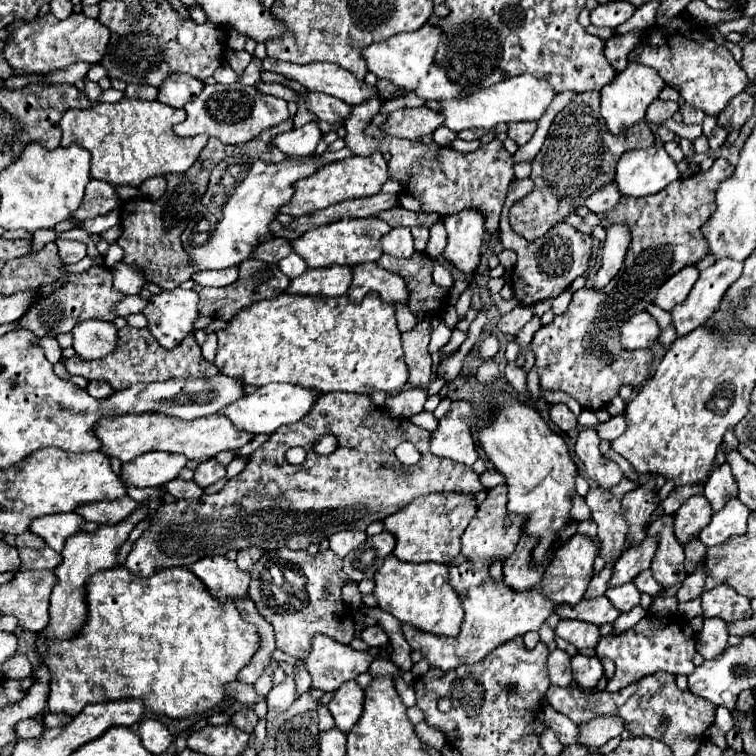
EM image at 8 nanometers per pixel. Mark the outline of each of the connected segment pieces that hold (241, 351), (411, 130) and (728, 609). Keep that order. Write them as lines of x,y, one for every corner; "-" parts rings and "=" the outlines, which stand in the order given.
279,294
277,298
267,298
263,302
255,302
255,306
249,306
247,310
239,310
239,314
235,314
235,320
231,320
227,324
227,328
217,332
219,336
219,346
217,346
217,354
215,354
215,366
219,368
219,372
223,372
225,376
241,376
245,384
253,384
253,386
265,386
271,382
289,382
289,384
299,384
305,388
313,388
319,390
323,394
327,392
357,392
357,394
373,394
377,390
383,392
399,392
409,378
409,370
407,364
403,360
403,350
401,350
401,332
397,330
397,320
395,320
395,308
391,304
385,304
379,300
377,294
367,294
359,304
351,302
347,296
341,298
325,298
325,296
293,296
293,294
=
427,106
401,108
389,114
387,122
381,126
381,132
395,138
419,140
421,136
433,134
441,124
443,124
443,114
429,110
=
727,584
707,590
701,596
701,600
703,600
703,616
707,618
721,618
725,622
733,622
733,620
743,620
753,616
749,598
737,594

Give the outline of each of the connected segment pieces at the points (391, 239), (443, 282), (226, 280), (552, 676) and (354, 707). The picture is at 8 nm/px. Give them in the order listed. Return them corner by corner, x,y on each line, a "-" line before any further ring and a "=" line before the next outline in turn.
391,228
387,236
381,238
381,248
383,252
395,256
395,258
409,258
415,254
413,248
413,236
409,228
=
433,260
433,266
435,266
435,270
433,270
433,282
435,282
437,286
441,286
443,290
449,290
449,288
453,286
453,278
451,278
449,270
443,268
437,260
=
231,266
225,270
201,270
195,272
191,278
199,284
199,286
229,286
235,282
235,278
239,276
239,268
=
553,650
547,658
547,672
549,672
549,680
553,686
571,686
573,682
573,674
571,674
571,666
569,666
571,656
563,650
=
355,680
345,682
343,686
339,686
339,690
335,690
335,694
327,706
335,718
337,728
343,732
349,732
357,724
357,720
361,718
361,712
363,712
361,686

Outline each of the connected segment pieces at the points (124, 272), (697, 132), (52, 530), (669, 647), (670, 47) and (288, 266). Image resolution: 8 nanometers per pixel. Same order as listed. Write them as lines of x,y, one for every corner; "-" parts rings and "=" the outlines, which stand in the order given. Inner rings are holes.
117,262
111,268
111,274
115,278
115,290
119,290
121,294
137,294
143,288
143,284
147,284
145,276
139,270
123,262
=
667,120
667,122
663,122
663,126
667,126
671,132
675,132
675,136
679,136
679,138
695,140
695,138
699,138
703,134
699,124
683,124
683,122
677,124
675,120
=
65,512
65,514
51,514
47,518
35,518
35,522
31,522
31,532
41,536
55,552
61,552
65,540
77,534
81,526
83,518
79,514
=
679,616
643,618
637,626
629,628
619,636
611,636
611,634
603,636
597,646
597,656
611,656
611,660
617,666
613,678
607,680
607,686
605,686
607,692
617,692
627,684
633,684
639,678
659,670
669,674
689,676
693,672
693,662
691,662
693,654
695,654
693,630
687,624
687,620
681,620
=
657,16
657,24
647,30
645,40
631,52
629,60
655,68
665,84
679,86
685,102
701,108
705,114
719,114
727,102
749,84
747,74
743,74
743,68
733,60
733,54
725,46
717,46
709,40
685,16
675,16
673,20
=
289,254
289,256
287,256
287,258
283,258
277,266
279,266
279,270
281,270
289,280
293,280
293,278
301,276
301,274
307,270
305,260
303,260
303,258
299,258
297,254

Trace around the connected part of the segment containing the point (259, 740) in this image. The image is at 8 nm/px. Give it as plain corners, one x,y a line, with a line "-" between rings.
266,716
259,719
253,732
256,736
255,745
256,745
257,754
259,754
262,751
264,741
267,735
266,722
267,722

